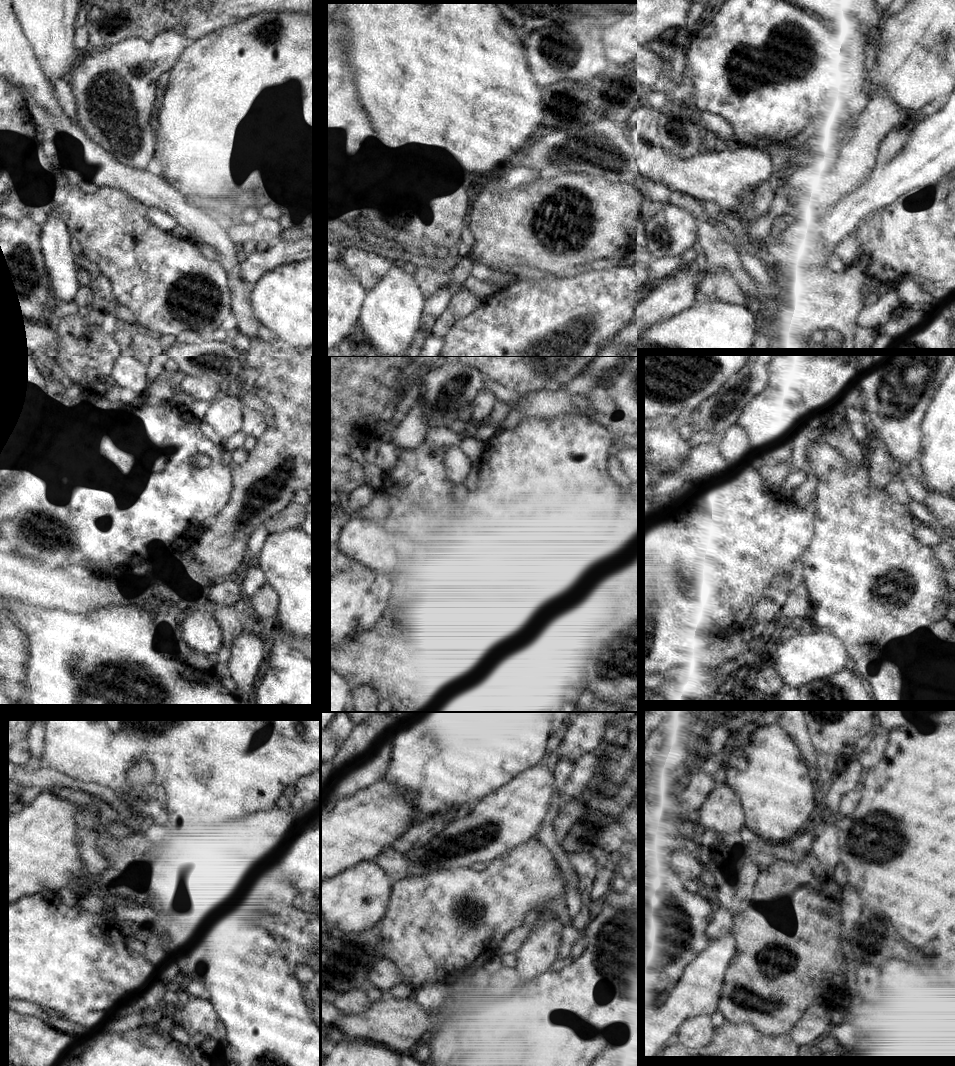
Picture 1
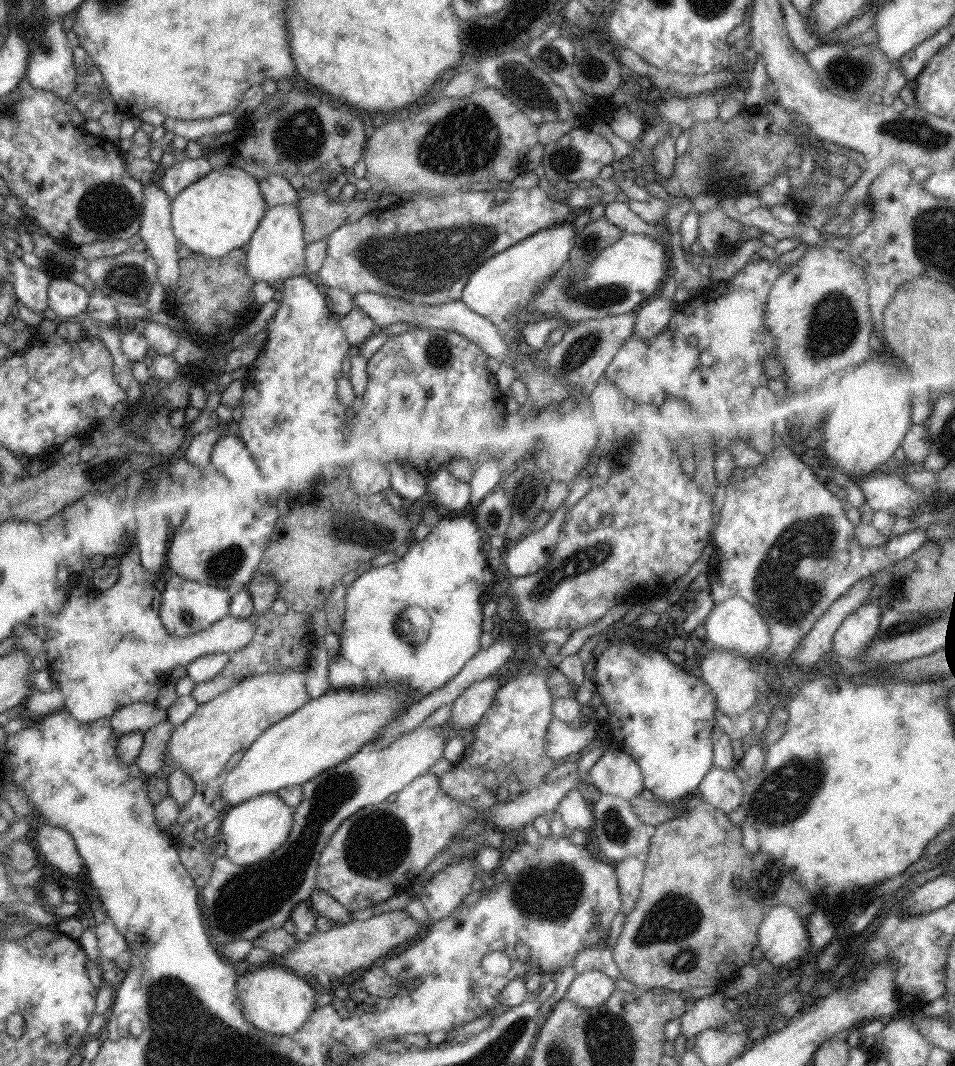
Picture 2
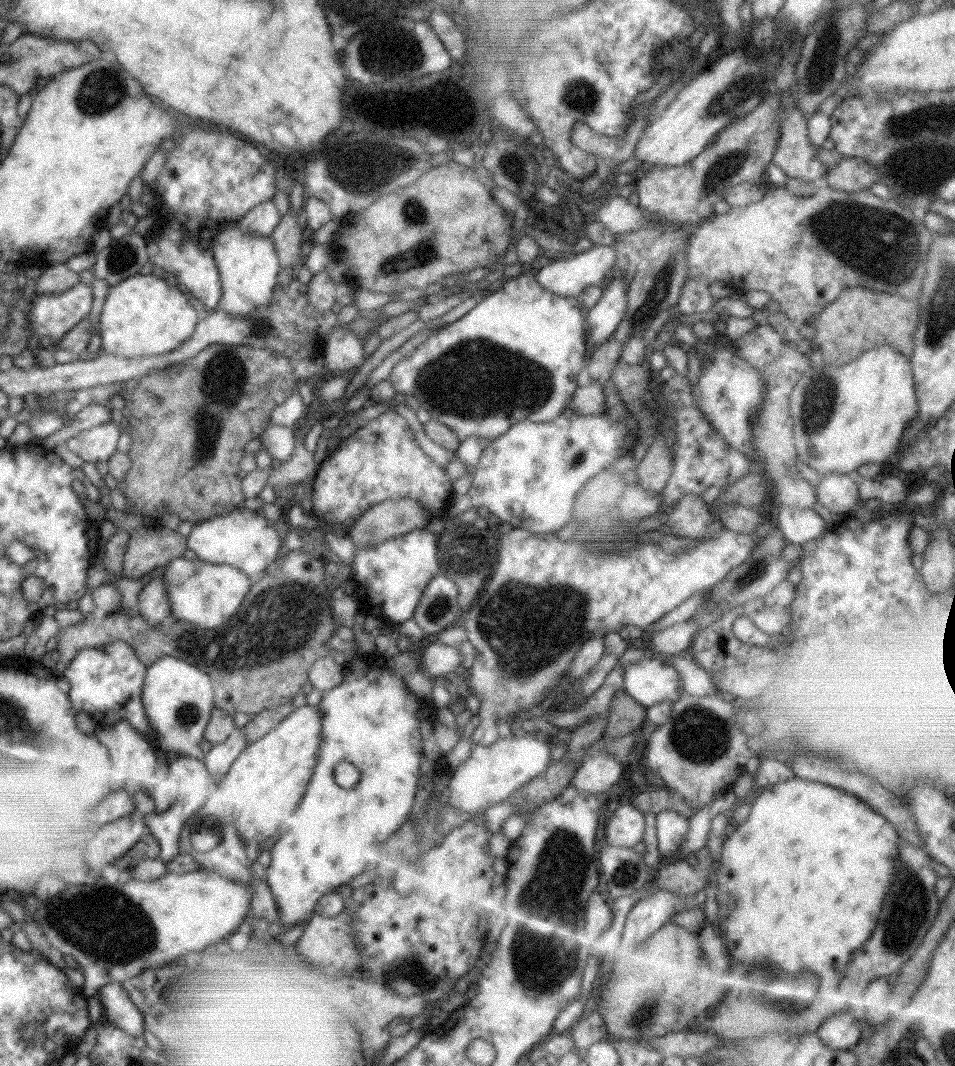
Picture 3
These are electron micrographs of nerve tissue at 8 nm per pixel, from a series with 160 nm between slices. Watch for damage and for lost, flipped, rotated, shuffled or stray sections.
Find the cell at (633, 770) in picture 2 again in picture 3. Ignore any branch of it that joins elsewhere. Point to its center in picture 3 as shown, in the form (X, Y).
(627, 826)

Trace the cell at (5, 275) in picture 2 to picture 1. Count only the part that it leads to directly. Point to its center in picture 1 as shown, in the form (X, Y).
(65, 277)

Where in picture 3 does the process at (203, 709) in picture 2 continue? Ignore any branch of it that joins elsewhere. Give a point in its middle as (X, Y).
(266, 783)

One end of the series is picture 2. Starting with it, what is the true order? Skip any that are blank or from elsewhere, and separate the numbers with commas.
2, 1, 3

